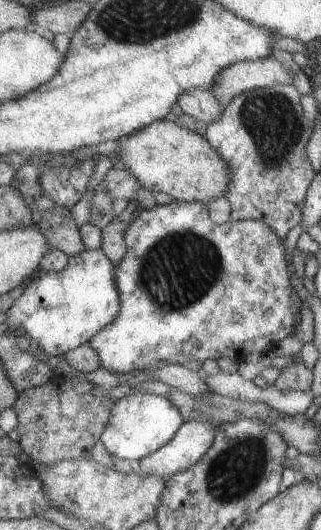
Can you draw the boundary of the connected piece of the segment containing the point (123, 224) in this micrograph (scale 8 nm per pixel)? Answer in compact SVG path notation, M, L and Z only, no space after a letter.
M132 198L120 215L114 216L113 220L101 229L101 251L105 257L113 264L119 263L125 257L125 239L123 235L131 219L139 213L141 209L136 199Z

